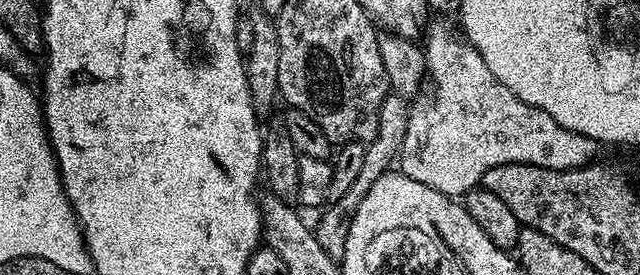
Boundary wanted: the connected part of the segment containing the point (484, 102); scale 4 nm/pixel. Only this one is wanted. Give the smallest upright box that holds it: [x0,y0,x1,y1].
[397,25,601,199]

